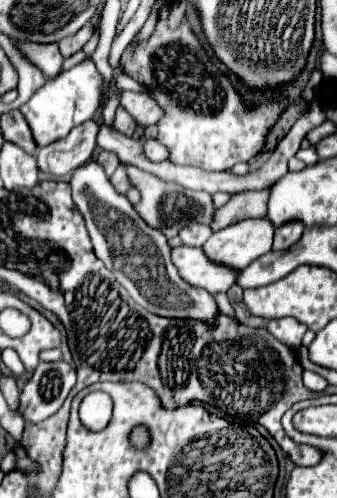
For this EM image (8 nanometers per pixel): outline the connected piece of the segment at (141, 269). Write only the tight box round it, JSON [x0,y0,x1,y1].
[69,160,219,322]

